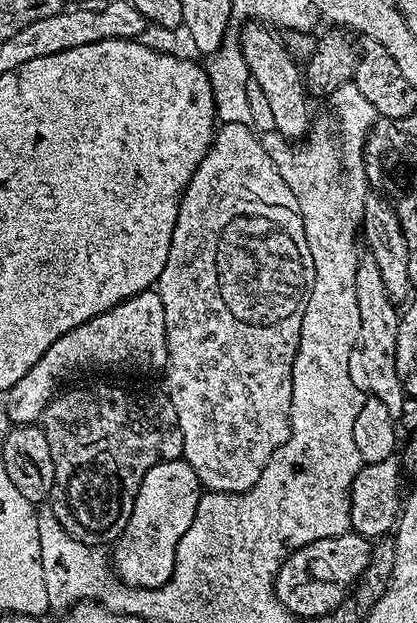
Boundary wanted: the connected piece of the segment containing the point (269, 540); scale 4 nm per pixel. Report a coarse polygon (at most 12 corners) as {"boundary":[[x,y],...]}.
{"boundary":[[271,145],[316,281],[292,432],[251,492],[205,491],[176,553],[252,568],[349,531],[356,240],[337,149]]}

